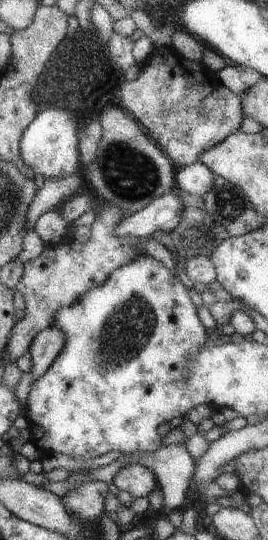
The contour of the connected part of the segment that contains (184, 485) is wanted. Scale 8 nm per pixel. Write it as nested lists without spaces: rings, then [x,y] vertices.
[[[182,417],[182,421],[178,425],[178,428],[181,428],[182,432],[184,432],[184,436],[186,436],[182,444],[168,445],[161,451],[153,451],[150,453],[141,453],[138,451],[125,453],[124,456],[119,457],[119,461],[122,462],[122,464],[144,465],[152,470],[156,480],[160,483],[159,487],[163,491],[164,501],[162,502],[162,506],[168,508],[168,510],[170,510],[170,508],[175,510],[184,502],[186,489],[188,488],[195,465],[195,461],[187,451],[185,445],[192,434],[199,431],[198,427],[186,417]]]

